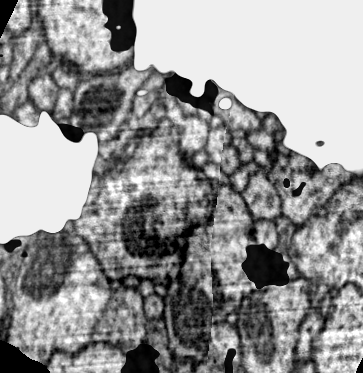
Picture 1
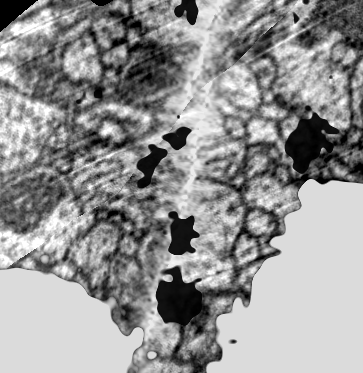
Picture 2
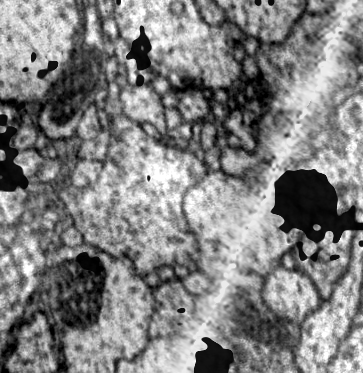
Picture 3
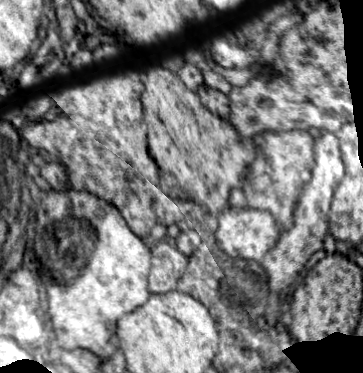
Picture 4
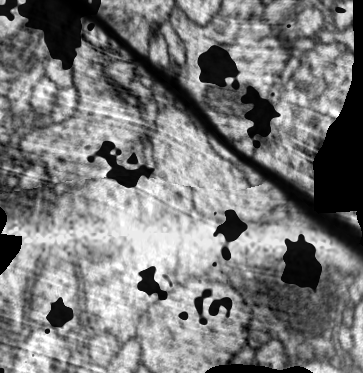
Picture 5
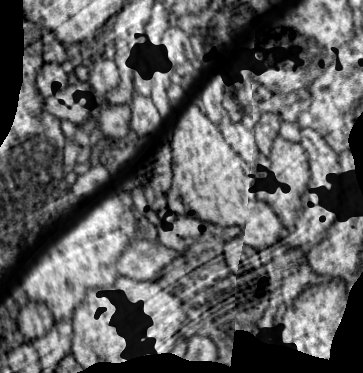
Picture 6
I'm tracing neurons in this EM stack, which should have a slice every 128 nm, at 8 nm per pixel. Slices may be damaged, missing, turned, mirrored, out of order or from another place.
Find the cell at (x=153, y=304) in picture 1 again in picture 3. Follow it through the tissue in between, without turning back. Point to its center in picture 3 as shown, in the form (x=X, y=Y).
(x=197, y=283)

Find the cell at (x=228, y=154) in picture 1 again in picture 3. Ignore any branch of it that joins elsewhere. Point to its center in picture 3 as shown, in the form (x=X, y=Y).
(x=209, y=134)

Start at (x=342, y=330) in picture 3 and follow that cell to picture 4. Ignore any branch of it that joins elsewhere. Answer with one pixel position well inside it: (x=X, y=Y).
(x=294, y=250)

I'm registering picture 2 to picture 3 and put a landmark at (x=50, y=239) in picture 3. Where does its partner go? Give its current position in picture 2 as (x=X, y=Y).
(x=54, y=142)

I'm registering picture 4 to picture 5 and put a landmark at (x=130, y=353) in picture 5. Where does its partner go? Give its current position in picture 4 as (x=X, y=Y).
(x=110, y=353)

